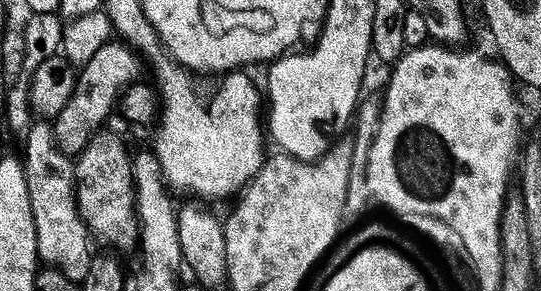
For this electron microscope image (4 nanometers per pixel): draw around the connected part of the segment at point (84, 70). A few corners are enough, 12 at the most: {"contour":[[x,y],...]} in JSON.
{"contour":[[112,38],[77,69],[53,117],[54,143],[76,158],[144,69]]}

